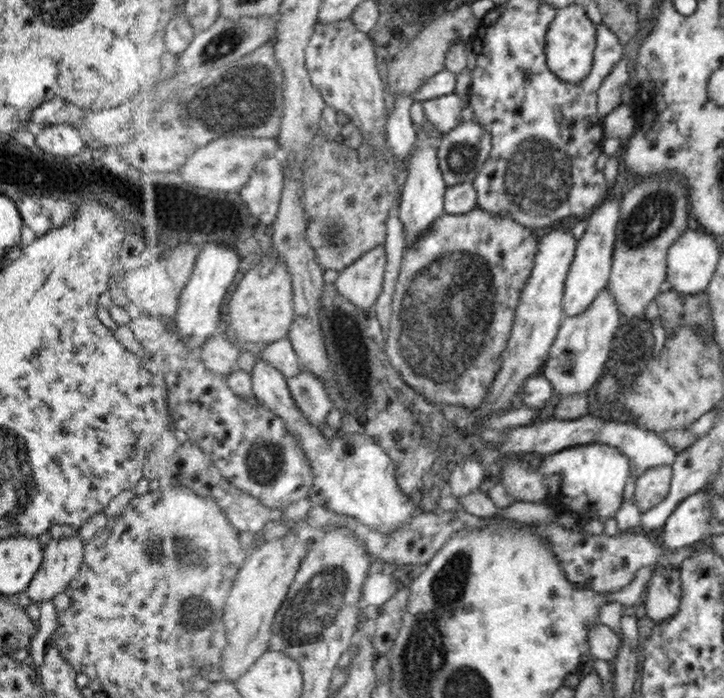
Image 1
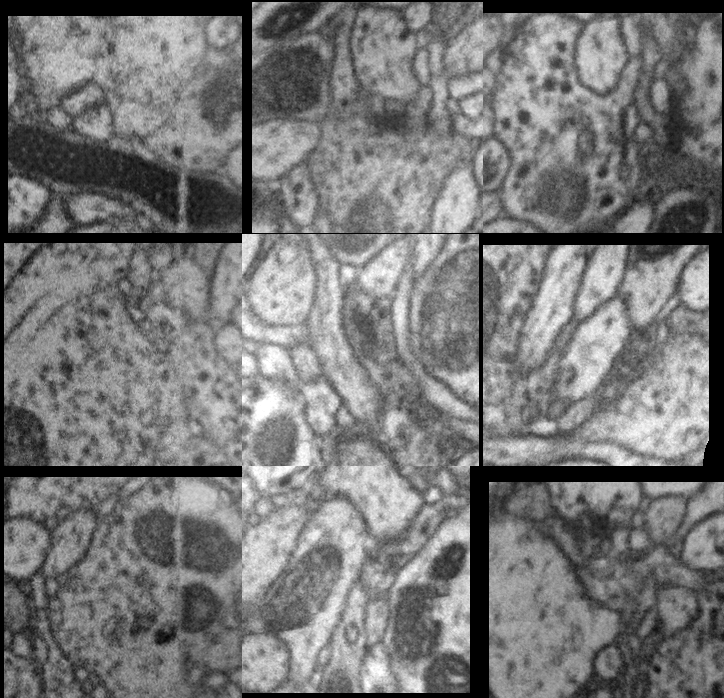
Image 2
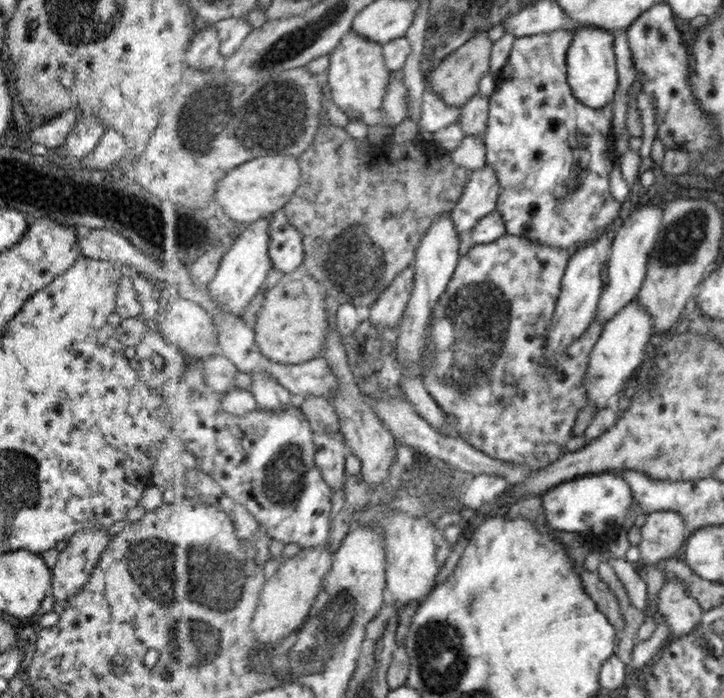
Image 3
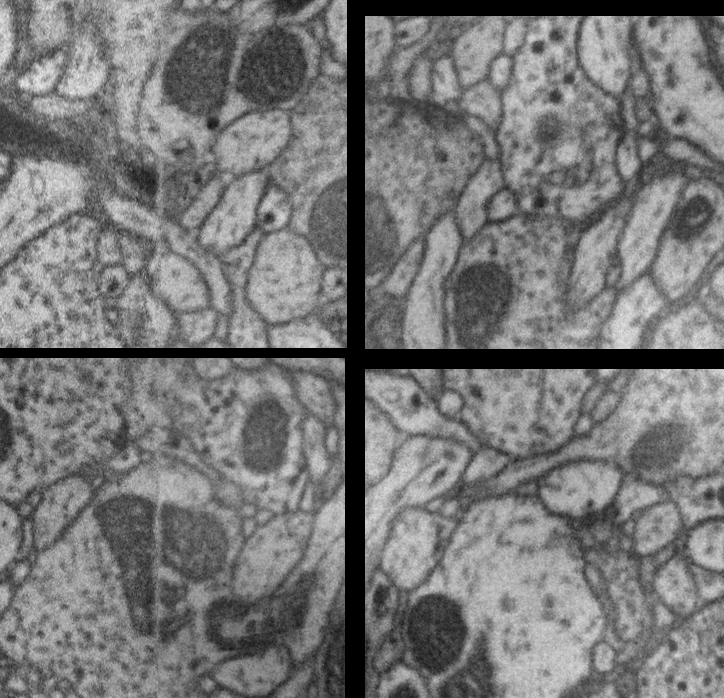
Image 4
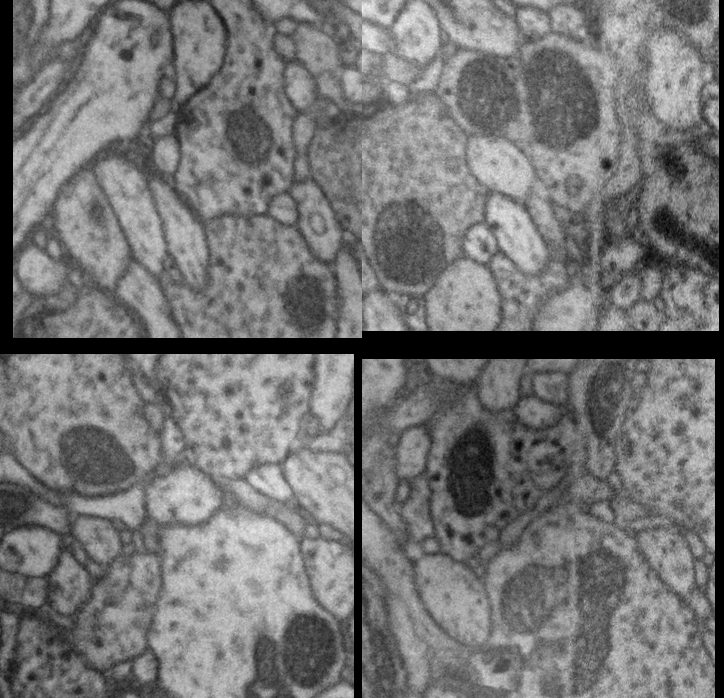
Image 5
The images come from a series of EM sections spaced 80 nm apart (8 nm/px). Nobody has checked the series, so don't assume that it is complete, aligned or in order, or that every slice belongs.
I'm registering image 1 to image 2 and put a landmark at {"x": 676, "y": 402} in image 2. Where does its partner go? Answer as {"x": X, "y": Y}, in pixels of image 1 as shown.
{"x": 676, "y": 380}

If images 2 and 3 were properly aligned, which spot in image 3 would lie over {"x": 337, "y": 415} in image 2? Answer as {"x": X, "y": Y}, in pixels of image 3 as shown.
{"x": 344, "y": 454}

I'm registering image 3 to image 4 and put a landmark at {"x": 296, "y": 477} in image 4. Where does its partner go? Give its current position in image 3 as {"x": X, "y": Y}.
{"x": 318, "y": 510}

